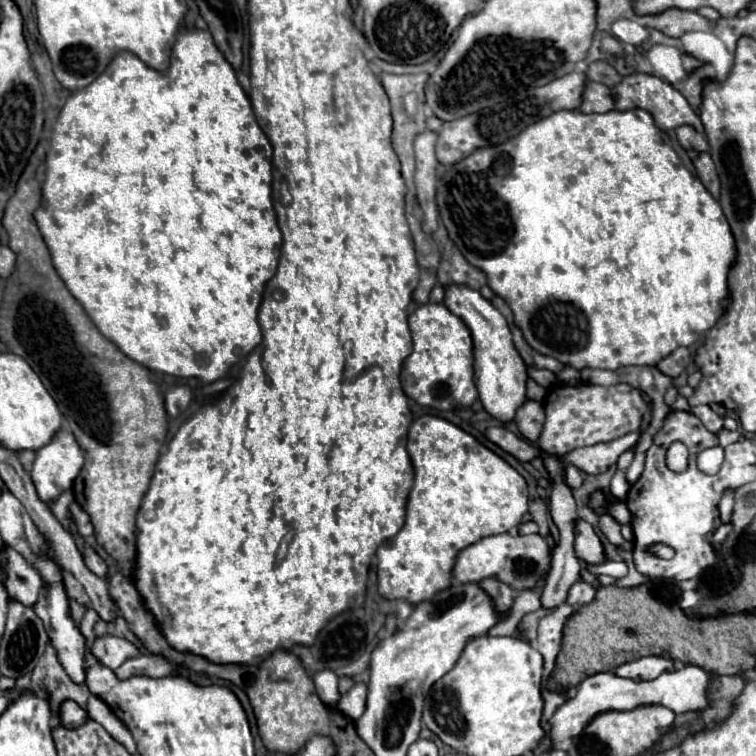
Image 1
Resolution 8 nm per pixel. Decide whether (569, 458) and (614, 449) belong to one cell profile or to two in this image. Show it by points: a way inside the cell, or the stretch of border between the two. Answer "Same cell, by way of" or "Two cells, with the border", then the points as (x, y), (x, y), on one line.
Same cell, by way of (592, 455)

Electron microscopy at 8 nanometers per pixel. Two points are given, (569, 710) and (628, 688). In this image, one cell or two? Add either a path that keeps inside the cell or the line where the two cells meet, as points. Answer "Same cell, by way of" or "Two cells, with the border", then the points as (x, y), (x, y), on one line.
Same cell, by way of (599, 696)

